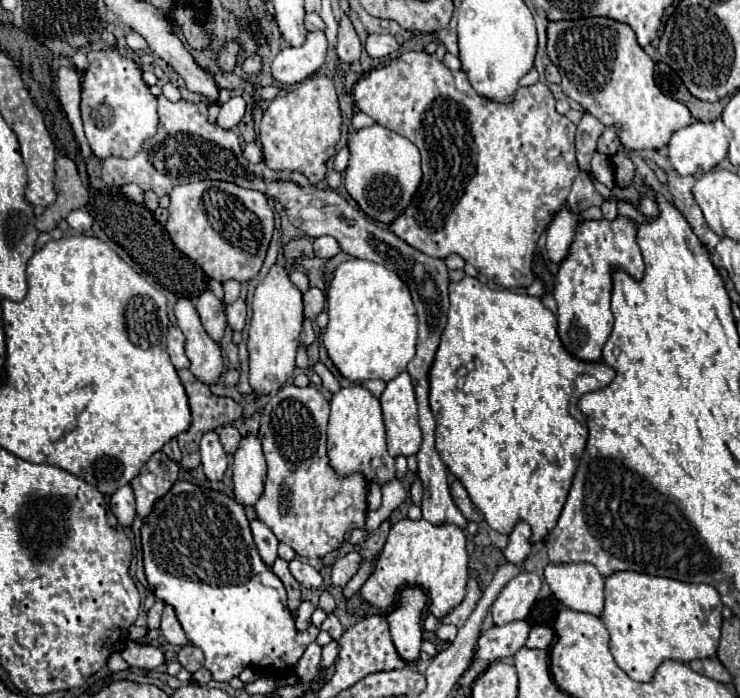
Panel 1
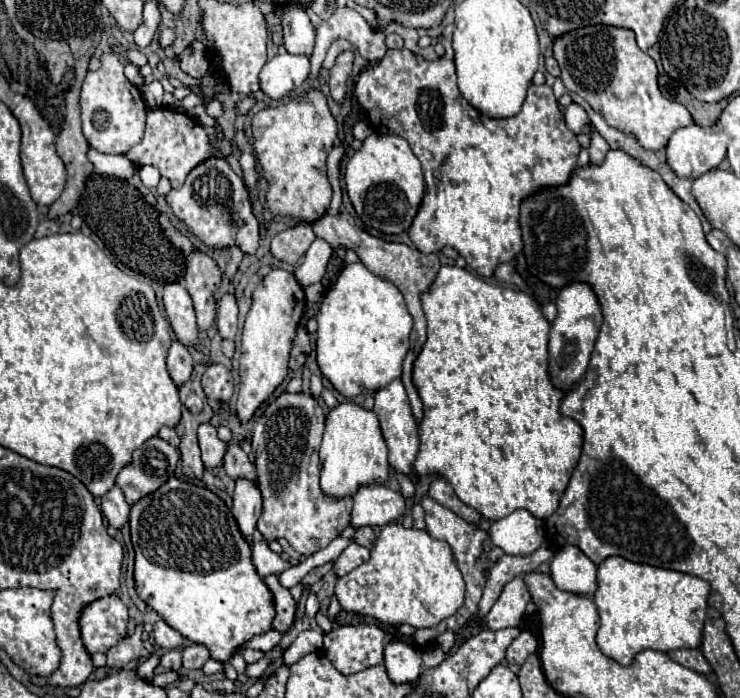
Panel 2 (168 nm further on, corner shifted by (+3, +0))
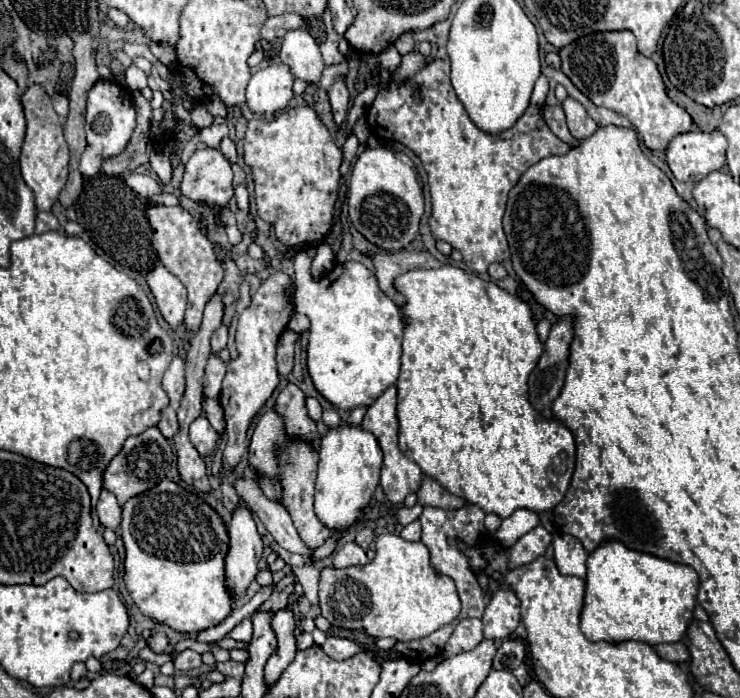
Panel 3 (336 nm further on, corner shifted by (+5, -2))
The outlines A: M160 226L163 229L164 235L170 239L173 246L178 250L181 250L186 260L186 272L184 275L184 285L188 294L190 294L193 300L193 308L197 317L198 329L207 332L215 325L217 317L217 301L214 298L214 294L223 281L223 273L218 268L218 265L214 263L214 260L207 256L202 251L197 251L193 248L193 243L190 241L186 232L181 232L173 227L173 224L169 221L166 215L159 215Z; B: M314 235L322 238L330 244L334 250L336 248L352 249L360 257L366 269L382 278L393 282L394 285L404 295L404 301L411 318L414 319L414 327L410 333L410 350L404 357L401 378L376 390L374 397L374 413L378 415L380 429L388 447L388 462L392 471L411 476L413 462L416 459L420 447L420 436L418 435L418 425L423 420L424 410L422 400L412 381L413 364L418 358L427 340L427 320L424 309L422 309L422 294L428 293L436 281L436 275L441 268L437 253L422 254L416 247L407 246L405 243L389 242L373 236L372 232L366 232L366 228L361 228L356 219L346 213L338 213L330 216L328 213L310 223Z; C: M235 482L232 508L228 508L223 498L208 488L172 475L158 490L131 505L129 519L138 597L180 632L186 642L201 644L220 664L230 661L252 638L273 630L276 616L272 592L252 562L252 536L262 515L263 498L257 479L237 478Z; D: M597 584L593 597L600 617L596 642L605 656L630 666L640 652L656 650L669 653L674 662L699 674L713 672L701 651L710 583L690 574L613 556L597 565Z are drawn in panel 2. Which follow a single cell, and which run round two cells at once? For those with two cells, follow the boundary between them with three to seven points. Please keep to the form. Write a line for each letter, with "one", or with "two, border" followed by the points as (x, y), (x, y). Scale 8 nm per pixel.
A: one
B: two, border (401, 378), (409, 401), (411, 414), (418, 423)
C: two, border (231, 508), (230, 511), (237, 527), (251, 542)
D: two, border (700, 649), (695, 647), (673, 649), (669, 653)

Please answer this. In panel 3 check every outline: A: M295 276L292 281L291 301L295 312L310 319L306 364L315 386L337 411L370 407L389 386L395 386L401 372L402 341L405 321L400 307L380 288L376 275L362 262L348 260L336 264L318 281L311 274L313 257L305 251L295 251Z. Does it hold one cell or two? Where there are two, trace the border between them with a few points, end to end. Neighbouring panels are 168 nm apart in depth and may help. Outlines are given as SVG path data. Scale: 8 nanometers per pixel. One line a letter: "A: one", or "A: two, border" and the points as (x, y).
A: one

